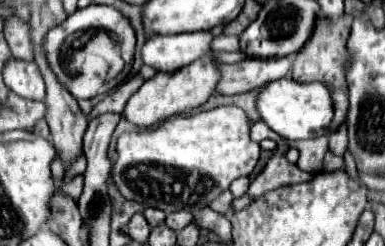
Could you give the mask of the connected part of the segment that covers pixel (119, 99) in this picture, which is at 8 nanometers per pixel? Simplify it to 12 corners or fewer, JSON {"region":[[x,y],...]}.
{"region":[[131,76],[93,108],[91,118],[121,114],[143,78]]}

